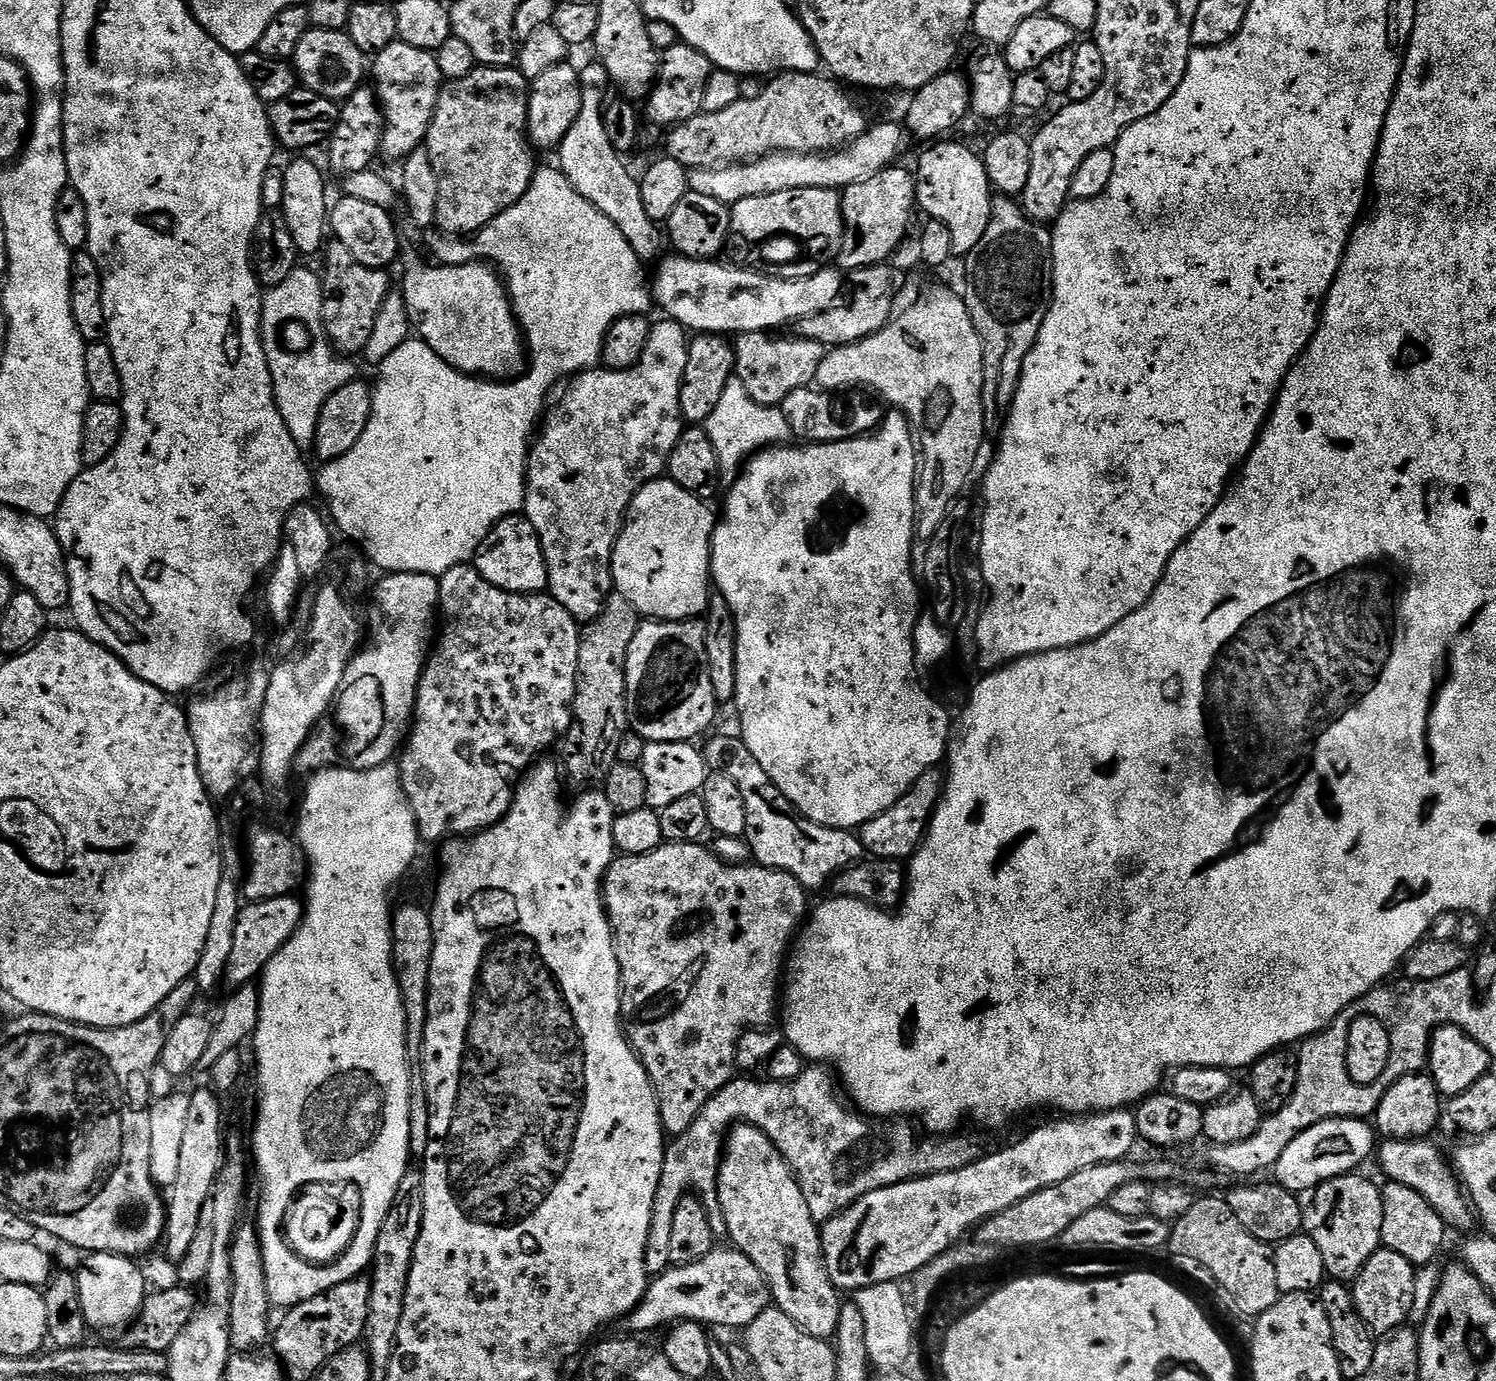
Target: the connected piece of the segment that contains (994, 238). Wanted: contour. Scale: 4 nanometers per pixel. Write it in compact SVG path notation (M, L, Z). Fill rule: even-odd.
M997 195L992 202L992 217L990 224L986 226L986 234L982 234L982 242L978 242L978 246L974 246L974 250L968 253L966 263L969 292L965 291L963 298L968 305L968 313L972 315L977 330L989 341L1000 336L1004 343L1004 353L1000 356L1000 377L996 380L996 404L1001 410L1007 410L1014 402L1022 366L1038 338L1052 298L1051 231L1045 225L1029 220L1023 207L1015 199Z

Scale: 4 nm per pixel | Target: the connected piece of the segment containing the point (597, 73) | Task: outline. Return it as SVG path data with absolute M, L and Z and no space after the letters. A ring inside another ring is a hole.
M593 62L579 73L583 90L582 110L559 146L559 167L571 185L619 227L641 261L655 261L661 255L662 242L664 243L661 229L659 232L659 225L646 214L639 179L628 172L622 162L623 157L614 150L606 131L604 109L607 101L605 87L610 84L608 72L603 64Z

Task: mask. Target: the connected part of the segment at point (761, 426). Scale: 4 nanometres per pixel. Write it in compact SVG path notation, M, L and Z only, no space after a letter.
M733 378L722 394L722 402L714 406L714 414L706 422L706 431L718 454L720 471L732 478L743 469L746 461L756 453L773 446L784 446L793 439L790 424L780 406L759 404L744 392L742 382Z

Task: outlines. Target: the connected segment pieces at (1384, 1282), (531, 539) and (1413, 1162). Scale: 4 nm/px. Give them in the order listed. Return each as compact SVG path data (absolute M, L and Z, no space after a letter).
M1381 1247L1356 1278L1352 1286L1356 1308L1375 1335L1389 1335L1408 1322L1418 1292L1416 1272L1417 1267L1408 1258L1402 1257L1397 1251Z
M507 516L491 525L488 536L476 551L474 566L494 586L507 592L540 594L548 587L548 567L542 550L542 542L527 516Z
M1426 1138L1415 1140L1385 1139L1379 1147L1378 1156L1379 1152L1382 1168L1388 1176L1386 1178L1393 1183L1410 1186L1422 1194L1443 1218L1445 1225L1451 1229L1454 1227L1468 1230L1474 1222L1476 1223L1473 1205L1459 1178L1459 1173L1456 1172L1451 1161L1449 1159L1447 1161L1441 1150L1432 1143L1432 1140Z

